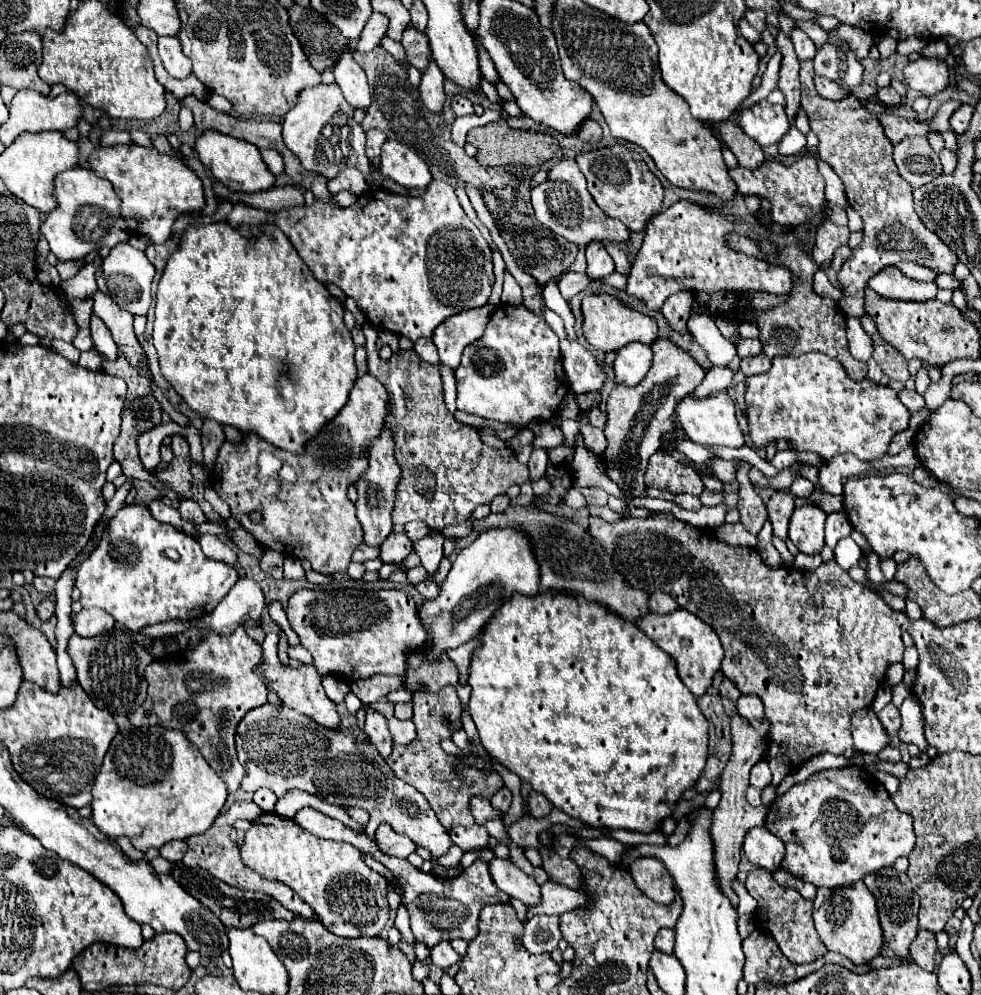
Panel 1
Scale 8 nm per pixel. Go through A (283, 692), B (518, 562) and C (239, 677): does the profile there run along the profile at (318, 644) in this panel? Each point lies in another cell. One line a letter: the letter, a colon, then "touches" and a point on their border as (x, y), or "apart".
A: touches (316, 669)
B: touches (423, 625)
C: apart

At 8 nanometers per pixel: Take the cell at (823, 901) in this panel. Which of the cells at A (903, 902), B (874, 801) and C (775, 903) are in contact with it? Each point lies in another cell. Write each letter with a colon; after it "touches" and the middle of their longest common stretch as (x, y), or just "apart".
A: touches (877, 914)
B: touches (839, 886)
C: touches (815, 928)

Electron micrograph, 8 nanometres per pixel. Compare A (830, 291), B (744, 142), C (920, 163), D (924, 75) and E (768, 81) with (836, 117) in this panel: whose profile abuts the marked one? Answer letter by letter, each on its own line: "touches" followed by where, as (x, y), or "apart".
A: touches (841, 295)
B: apart
C: touches (897, 168)
D: apart
E: apart

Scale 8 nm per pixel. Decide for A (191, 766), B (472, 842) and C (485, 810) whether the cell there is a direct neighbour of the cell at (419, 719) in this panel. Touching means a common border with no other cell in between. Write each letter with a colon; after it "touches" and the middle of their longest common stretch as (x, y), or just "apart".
A: apart
B: touches (461, 825)
C: touches (470, 804)

